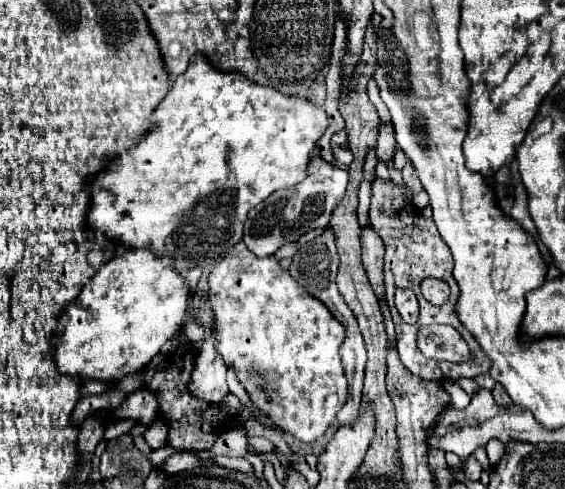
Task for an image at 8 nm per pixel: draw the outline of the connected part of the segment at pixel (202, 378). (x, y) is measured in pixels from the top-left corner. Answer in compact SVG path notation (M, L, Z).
M209 335L201 347L201 353L195 357L193 381L189 377L187 389L193 397L207 403L221 403L229 393L227 389L227 367L221 355L215 351L215 337Z

